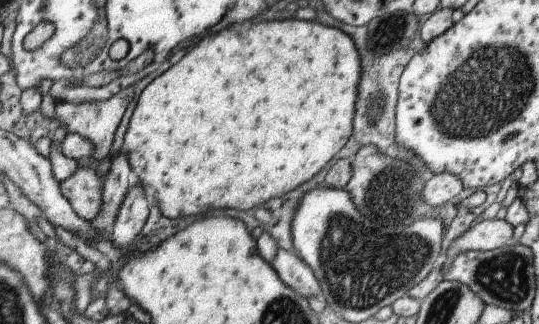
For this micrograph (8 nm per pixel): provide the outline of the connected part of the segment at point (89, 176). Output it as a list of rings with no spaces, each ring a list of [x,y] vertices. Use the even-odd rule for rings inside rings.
[[[78,167],[72,175],[59,182],[62,195],[72,205],[78,217],[90,221],[100,213],[104,185],[94,167]]]

